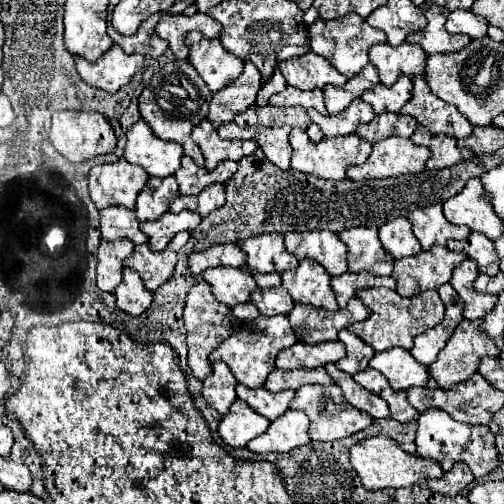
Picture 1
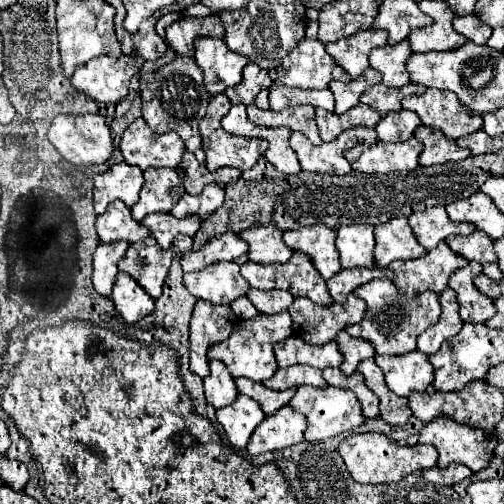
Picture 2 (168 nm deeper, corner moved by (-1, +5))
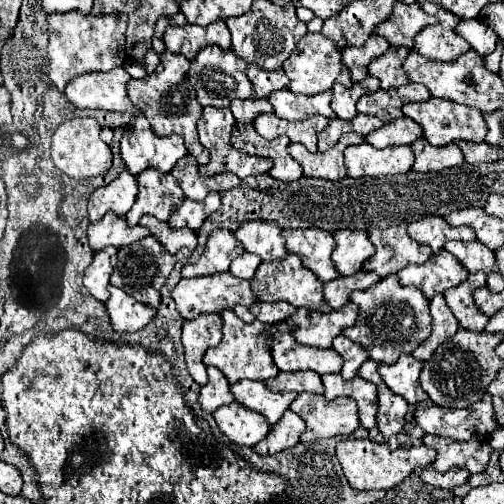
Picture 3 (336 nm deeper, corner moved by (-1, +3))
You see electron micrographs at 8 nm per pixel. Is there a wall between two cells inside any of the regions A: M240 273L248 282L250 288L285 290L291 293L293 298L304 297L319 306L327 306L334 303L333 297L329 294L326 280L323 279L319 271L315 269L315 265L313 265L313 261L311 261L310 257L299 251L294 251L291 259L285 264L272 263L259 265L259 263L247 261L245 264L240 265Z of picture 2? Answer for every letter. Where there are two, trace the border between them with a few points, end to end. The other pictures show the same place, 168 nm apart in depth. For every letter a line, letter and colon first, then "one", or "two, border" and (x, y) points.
A: one

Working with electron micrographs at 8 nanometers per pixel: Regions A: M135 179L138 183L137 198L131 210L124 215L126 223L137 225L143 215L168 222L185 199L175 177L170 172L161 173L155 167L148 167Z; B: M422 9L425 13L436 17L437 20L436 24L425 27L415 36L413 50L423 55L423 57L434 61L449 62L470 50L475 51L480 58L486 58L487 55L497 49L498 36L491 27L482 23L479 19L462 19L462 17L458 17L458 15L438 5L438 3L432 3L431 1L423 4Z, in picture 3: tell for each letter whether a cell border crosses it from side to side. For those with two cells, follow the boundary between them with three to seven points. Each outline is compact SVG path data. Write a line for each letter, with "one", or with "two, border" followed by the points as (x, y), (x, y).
A: one
B: two, border (462, 19), (454, 27), (454, 30), (471, 49)

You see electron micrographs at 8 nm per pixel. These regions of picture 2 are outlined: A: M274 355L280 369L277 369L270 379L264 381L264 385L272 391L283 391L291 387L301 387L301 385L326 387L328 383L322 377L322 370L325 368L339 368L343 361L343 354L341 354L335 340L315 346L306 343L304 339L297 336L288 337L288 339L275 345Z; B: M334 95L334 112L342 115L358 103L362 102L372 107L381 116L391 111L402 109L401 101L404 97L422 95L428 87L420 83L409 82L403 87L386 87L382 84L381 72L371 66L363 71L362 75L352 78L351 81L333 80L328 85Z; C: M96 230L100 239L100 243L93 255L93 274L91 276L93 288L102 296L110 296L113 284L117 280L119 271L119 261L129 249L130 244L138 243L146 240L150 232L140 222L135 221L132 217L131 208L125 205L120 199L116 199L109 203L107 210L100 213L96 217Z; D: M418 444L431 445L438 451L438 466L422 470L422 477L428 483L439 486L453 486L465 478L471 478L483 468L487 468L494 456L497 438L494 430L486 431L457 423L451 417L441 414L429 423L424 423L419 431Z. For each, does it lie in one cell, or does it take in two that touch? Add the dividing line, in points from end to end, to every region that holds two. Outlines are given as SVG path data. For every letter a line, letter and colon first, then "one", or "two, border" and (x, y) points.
A: two, border (280, 368), (291, 365), (308, 365), (315, 366), (321, 370)
B: two, border (381, 83), (378, 82), (368, 87), (360, 95), (360, 101)
C: two, border (100, 242), (113, 242), (124, 239), (129, 244)
D: two, border (437, 466), (444, 467), (450, 462), (458, 462), (464, 464), (473, 473)

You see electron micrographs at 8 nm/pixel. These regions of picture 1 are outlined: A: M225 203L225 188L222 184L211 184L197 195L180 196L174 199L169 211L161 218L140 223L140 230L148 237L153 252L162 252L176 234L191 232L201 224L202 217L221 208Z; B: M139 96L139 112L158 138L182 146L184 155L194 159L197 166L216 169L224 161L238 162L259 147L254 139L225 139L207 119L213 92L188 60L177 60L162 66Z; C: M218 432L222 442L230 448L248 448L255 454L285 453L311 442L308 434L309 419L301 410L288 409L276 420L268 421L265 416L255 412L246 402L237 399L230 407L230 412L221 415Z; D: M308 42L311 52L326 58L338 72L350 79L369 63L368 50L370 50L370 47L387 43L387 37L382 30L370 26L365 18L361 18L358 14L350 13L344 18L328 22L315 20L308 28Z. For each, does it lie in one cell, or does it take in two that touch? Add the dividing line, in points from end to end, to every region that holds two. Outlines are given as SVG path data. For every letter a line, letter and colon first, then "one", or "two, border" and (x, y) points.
A: two, border (169, 211), (178, 212), (189, 209), (201, 217)
B: two, border (206, 119), (202, 119), (191, 130), (190, 134), (203, 155), (205, 166)
C: two, border (270, 421), (264, 431), (256, 435), (244, 446)
D: one

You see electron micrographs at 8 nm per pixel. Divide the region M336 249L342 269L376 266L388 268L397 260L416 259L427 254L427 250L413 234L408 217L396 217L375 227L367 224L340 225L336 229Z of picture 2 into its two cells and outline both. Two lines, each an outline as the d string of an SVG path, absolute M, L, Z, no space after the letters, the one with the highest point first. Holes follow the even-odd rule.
M396 217L387 223L375 226L375 264L380 268L397 260L423 257L427 250L417 241L408 217Z
M367 224L340 225L336 229L336 249L342 269L376 267L374 229Z

